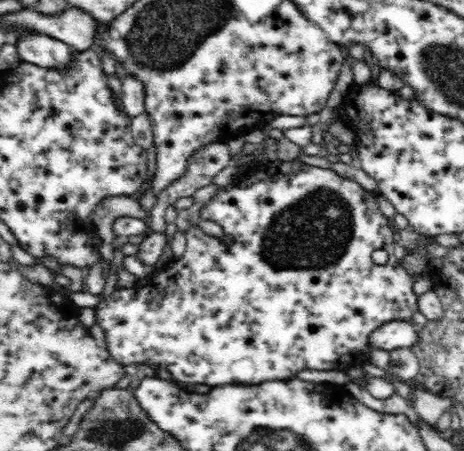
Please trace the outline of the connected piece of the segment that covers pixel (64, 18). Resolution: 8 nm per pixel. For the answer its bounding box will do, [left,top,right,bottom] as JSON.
[2,6,96,51]

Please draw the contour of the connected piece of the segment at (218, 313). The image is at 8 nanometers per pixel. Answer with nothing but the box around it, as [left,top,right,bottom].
[95,159,419,386]

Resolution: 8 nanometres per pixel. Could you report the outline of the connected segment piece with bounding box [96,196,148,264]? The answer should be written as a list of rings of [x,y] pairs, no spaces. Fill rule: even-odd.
[[[116,196],[116,200],[108,200],[100,212],[96,212],[96,232],[104,236],[104,244],[100,246],[100,255],[104,256],[110,264],[114,258],[114,248],[112,241],[115,237],[112,224],[122,216],[138,219],[148,219],[146,212],[134,197]]]

